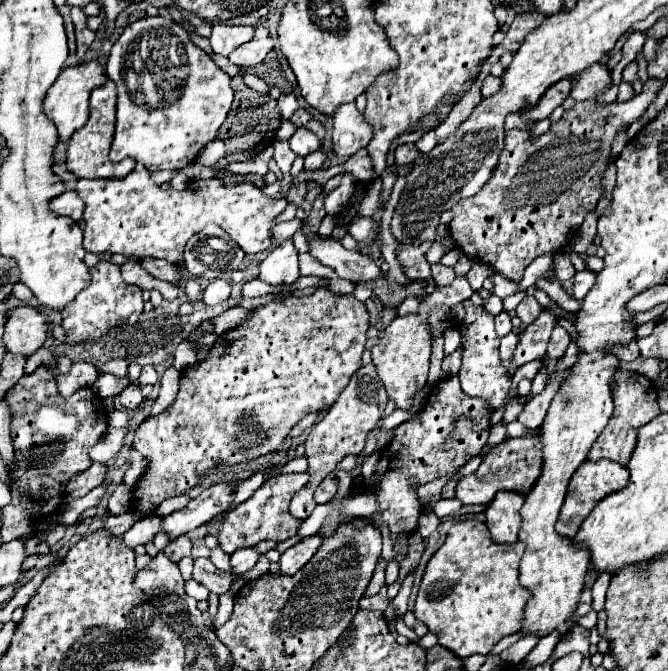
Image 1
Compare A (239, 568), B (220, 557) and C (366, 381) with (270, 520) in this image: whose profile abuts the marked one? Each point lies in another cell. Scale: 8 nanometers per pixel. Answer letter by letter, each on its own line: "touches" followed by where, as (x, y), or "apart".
A: touches (241, 548)
B: touches (223, 550)
C: touches (293, 495)

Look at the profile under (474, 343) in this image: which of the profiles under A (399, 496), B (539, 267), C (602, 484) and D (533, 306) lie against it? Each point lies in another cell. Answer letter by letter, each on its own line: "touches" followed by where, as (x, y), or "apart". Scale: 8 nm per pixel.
A: touches (473, 396)
B: apart
C: apart
D: apart

